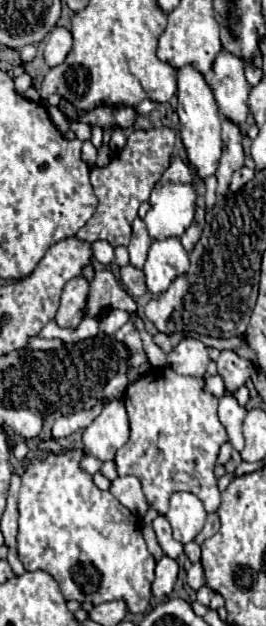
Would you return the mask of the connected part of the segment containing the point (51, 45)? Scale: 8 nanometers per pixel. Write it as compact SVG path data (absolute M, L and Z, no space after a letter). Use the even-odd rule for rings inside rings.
M55 27L47 37L45 63L49 67L57 67L59 63L63 63L69 51L71 51L71 33L63 27Z

